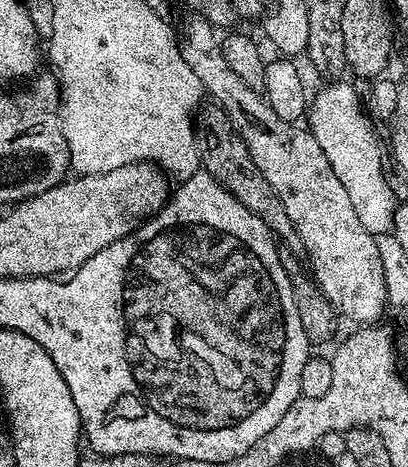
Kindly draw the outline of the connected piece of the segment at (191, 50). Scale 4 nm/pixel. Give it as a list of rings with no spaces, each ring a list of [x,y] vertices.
[[[197,16],[187,19],[182,30],[180,26],[184,64],[192,68],[203,91],[214,97],[211,99],[225,112],[228,120],[232,120],[232,128],[239,131],[244,144],[250,146],[252,160],[256,160],[256,166],[264,172],[264,180],[272,184],[276,196],[284,204],[284,212],[288,212],[288,220],[292,220],[296,228],[301,247],[314,258],[312,272],[318,287],[343,319],[358,322],[354,324],[377,323],[377,318],[388,310],[378,239],[360,224],[360,216],[356,216],[356,208],[352,208],[344,184],[340,184],[336,172],[332,172],[328,156],[324,156],[320,144],[316,144],[305,125],[281,118],[273,105],[262,99],[259,91],[248,88],[248,84],[228,68],[219,35],[214,35],[217,34],[215,27]]]

